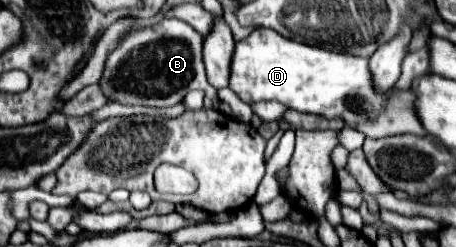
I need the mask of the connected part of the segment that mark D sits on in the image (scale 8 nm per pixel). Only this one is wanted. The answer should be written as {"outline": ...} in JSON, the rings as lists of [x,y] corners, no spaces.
{"outline":[[[257,27],[235,45],[229,87],[245,103],[279,101],[299,113],[319,115],[329,121],[343,119],[347,127],[361,131],[369,139],[405,133],[417,137],[429,135],[417,117],[417,93],[413,89],[395,87],[387,93],[379,93],[373,85],[367,57],[297,43],[265,27]]]}

